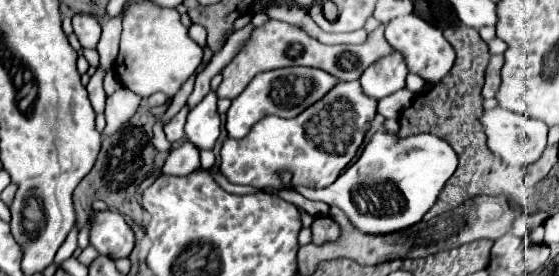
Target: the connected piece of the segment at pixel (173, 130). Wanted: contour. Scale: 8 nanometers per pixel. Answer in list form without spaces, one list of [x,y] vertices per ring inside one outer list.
[[[183,106],[177,116],[165,126],[165,134],[167,134],[167,140],[171,144],[179,144],[183,138],[185,138],[185,132],[183,132],[183,126],[185,126],[185,118],[189,114],[189,106]]]

